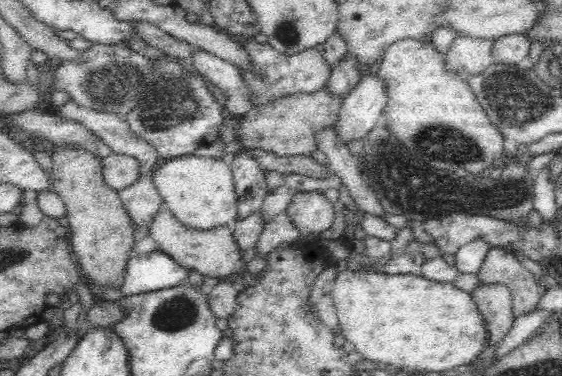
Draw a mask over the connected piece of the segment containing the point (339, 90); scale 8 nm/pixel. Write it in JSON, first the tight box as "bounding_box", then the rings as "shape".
{"bounding_box":[325,55,362,99],"shape":[[[347,55],[340,64],[336,64],[331,69],[330,76],[328,77],[325,89],[336,99],[346,99],[350,90],[356,88],[356,84],[360,82],[362,73],[358,69],[358,62]]]}

